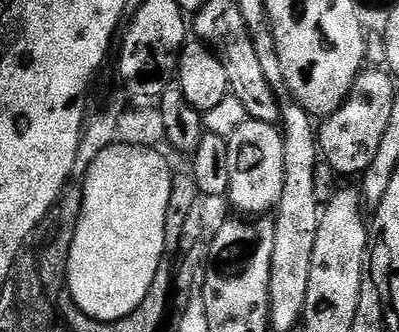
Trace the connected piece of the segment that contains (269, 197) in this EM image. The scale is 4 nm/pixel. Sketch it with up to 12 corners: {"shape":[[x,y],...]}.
{"shape":[[247,119],[226,142],[228,201],[266,215],[284,191],[282,134]]}

